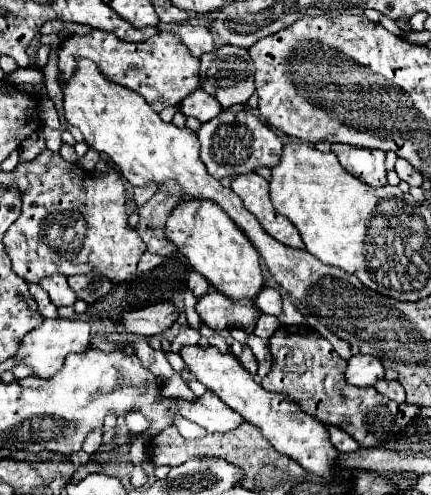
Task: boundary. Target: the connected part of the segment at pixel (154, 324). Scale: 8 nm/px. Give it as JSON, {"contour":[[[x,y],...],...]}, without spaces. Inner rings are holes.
{"contour":[[[159,302],[143,308],[129,308],[121,316],[119,324],[129,334],[143,334],[143,336],[163,334],[179,316],[173,312],[177,312],[177,308],[169,310],[169,302]]]}

